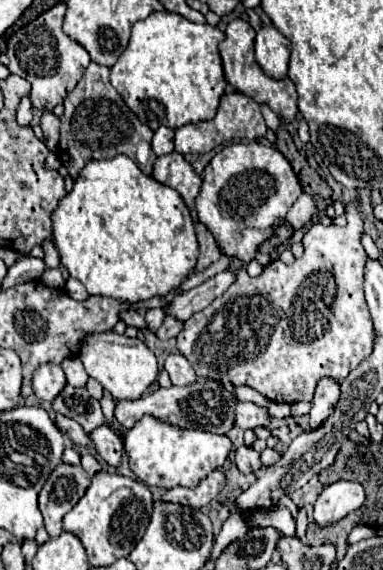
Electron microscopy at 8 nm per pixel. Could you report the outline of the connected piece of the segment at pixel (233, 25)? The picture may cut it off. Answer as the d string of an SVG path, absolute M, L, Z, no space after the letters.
M232 19L224 33L226 33L226 37L218 45L218 49L220 49L220 57L222 57L226 83L232 85L238 93L244 93L244 95L252 97L258 105L268 105L280 117L280 121L284 125L296 121L296 113L298 113L296 87L294 87L294 83L288 77L286 79L274 79L274 77L266 75L264 69L258 65L258 61L254 57L256 31L250 27L250 23L244 21L244 19Z

